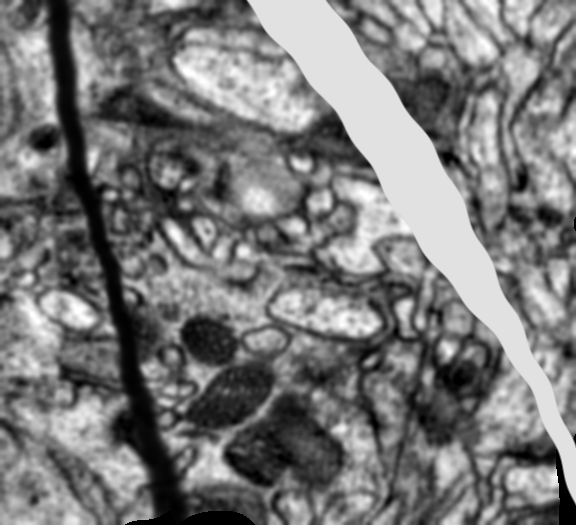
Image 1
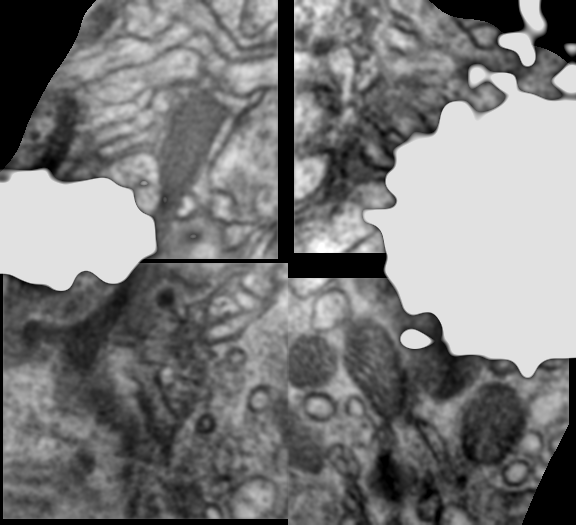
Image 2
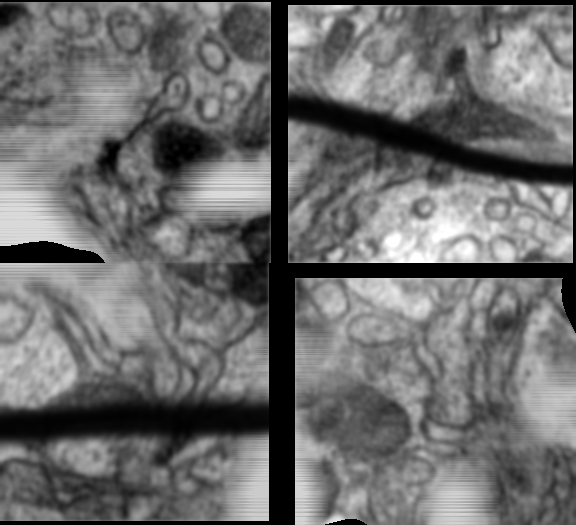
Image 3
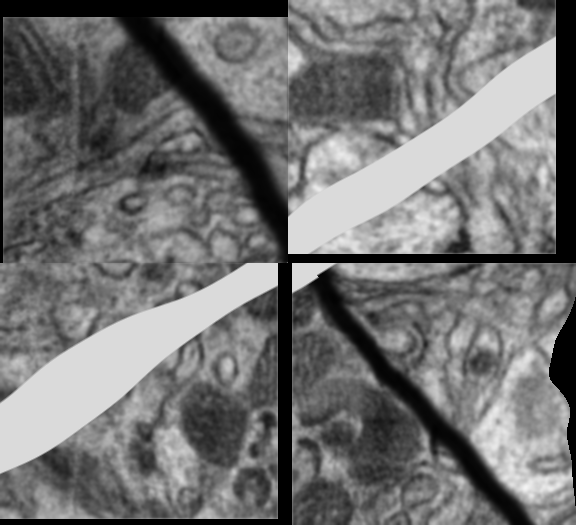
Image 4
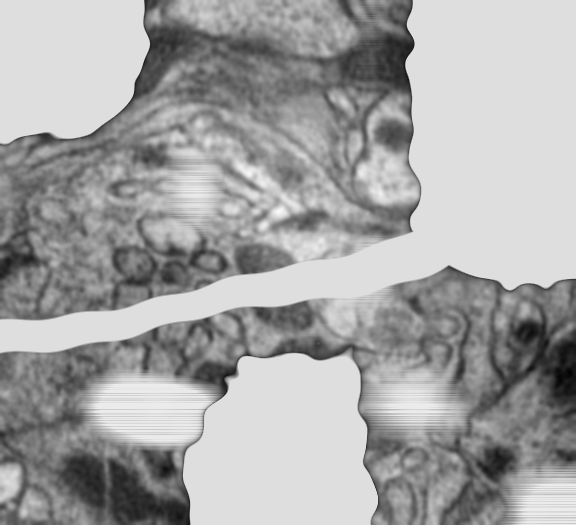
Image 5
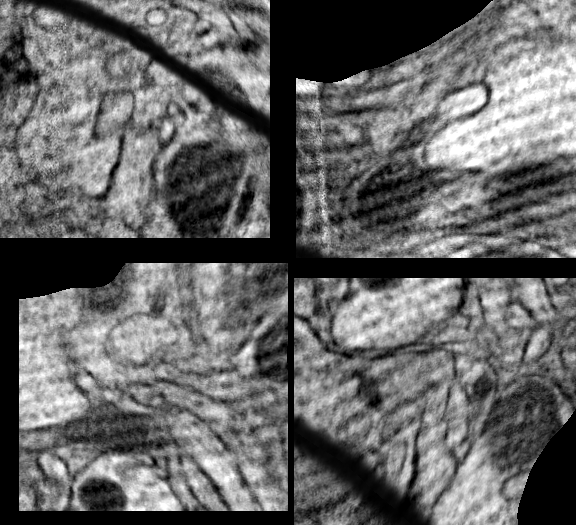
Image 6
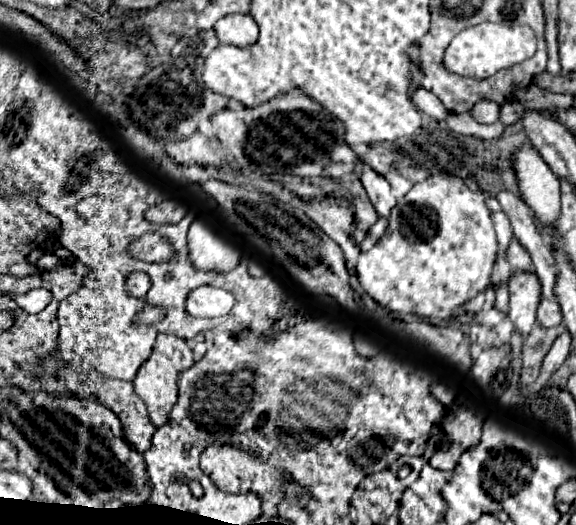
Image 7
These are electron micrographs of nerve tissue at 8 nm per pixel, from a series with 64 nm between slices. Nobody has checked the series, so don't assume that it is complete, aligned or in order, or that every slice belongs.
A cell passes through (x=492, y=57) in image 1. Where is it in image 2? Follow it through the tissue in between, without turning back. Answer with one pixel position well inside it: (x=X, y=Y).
(x=178, y=63)

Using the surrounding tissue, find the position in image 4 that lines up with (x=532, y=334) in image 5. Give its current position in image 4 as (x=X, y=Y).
(x=488, y=362)

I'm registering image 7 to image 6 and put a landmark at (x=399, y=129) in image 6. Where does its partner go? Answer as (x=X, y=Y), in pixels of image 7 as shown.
(x=185, y=32)

